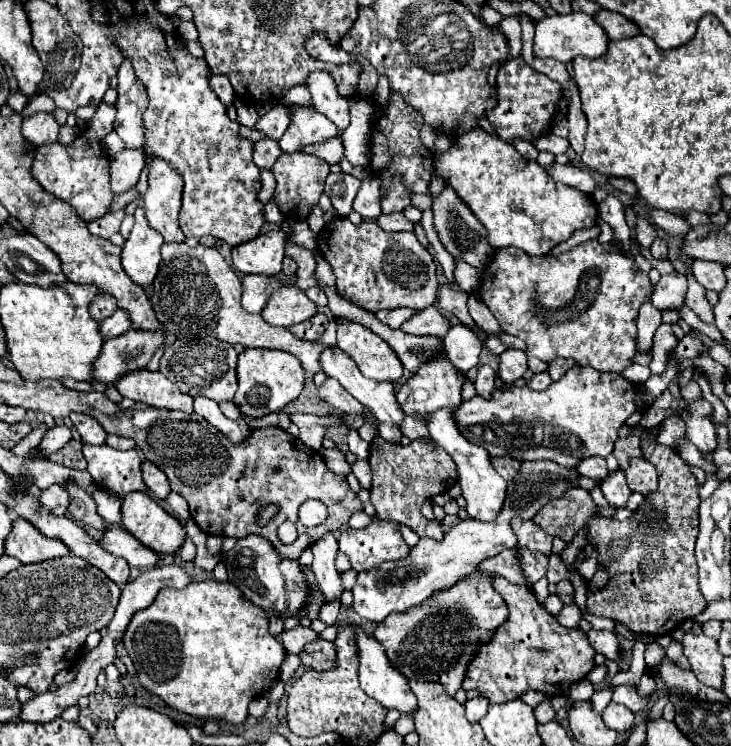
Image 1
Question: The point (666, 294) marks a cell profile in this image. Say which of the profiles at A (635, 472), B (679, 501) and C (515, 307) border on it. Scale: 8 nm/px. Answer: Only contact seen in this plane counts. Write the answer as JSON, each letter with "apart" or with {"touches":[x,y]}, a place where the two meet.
{"A":"apart","B":"apart","C":{"touches":[651,293]}}

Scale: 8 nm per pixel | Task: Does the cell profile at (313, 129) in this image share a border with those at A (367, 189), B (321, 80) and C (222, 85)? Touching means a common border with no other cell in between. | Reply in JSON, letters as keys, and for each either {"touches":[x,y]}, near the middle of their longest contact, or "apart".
{"A":"apart","B":{"touches":[327,118]},"C":"apart"}

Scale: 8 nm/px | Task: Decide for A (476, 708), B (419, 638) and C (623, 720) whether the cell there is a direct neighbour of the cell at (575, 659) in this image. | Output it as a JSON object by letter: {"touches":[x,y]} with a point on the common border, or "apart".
{"A":{"touches":[484,697]},"B":{"touches":[492,631]},"C":"apart"}

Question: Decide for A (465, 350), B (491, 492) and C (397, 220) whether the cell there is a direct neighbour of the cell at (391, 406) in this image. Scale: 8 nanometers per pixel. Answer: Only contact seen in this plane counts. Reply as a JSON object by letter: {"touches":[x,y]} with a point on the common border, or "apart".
{"A":"apart","B":{"touches":[399,403]},"C":"apart"}

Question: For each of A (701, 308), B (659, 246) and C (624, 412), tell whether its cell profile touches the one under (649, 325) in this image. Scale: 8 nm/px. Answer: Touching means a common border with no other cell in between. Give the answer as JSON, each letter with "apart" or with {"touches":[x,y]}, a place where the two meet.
{"A":"apart","B":"apart","C":"apart"}

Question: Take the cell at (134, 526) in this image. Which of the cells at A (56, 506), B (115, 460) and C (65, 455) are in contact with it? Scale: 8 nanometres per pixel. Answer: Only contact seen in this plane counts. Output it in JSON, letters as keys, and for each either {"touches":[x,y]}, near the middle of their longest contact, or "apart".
{"A":"apart","B":{"touches":[134,492]},"C":"apart"}

